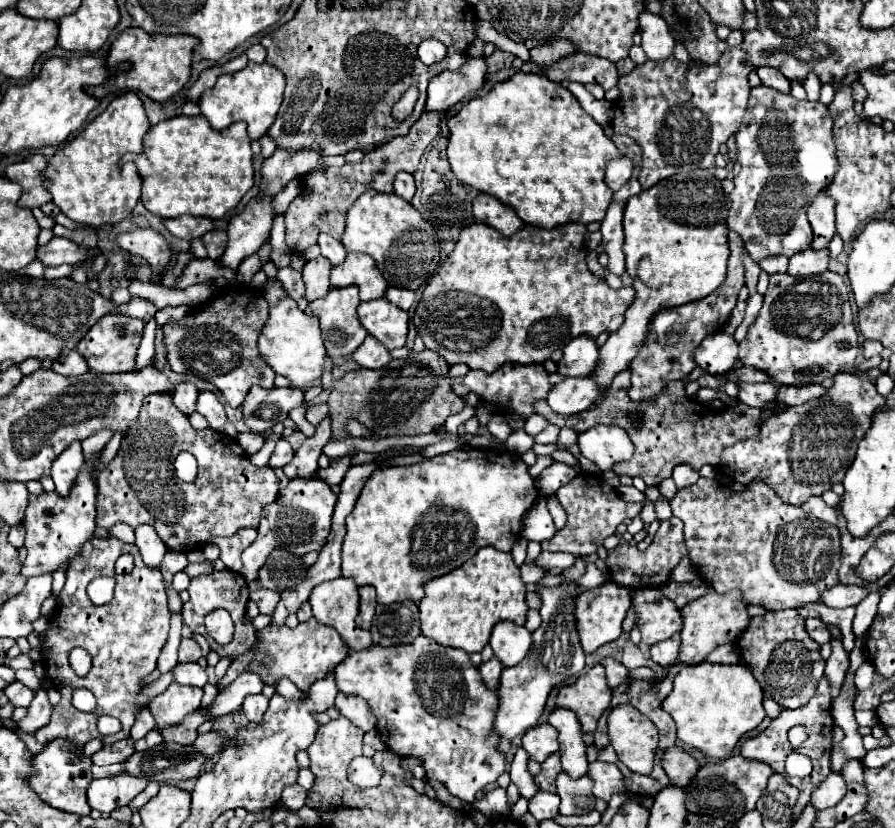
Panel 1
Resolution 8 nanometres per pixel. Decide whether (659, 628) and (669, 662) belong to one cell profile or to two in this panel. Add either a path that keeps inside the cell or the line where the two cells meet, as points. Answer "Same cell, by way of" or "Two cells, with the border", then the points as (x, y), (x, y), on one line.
Two cells, with the border (648, 648), (650, 648), (653, 644), (656, 644), (657, 642), (662, 642), (663, 640), (668, 640), (669, 638), (679, 636)

